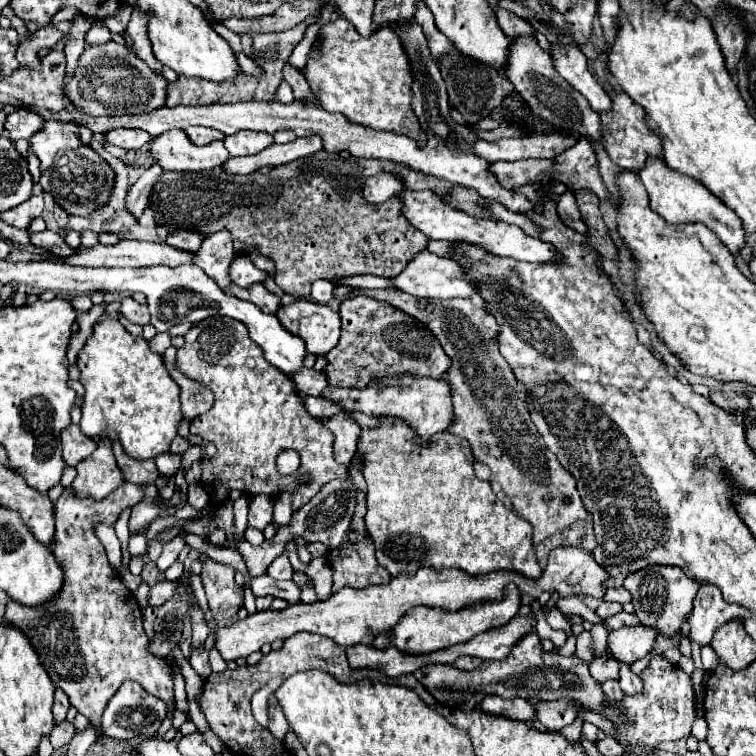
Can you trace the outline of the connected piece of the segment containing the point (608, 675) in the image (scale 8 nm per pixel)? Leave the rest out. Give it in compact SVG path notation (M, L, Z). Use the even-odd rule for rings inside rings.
M610 656L594 658L590 664L590 674L594 680L598 680L598 684L604 684L606 680L618 680L618 662L614 662Z

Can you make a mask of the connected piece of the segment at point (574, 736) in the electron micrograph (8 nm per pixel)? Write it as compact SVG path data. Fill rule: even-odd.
M576 718L576 720L574 720L570 726L566 726L566 728L560 732L561 734L564 734L568 740L574 740L574 742L578 742L582 733L582 724L584 724L584 722L580 718Z

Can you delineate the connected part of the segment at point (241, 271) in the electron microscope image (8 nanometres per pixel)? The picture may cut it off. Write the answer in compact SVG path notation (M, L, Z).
M234 256L232 264L230 264L232 284L246 288L246 286L250 286L254 282L262 282L264 278L268 278L268 274L262 272L260 268L256 268L248 256Z

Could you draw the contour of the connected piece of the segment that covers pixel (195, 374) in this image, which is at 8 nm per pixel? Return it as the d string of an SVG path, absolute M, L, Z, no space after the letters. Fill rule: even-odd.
M214 318L204 324L208 326L194 324L184 334L186 344L178 348L176 364L186 378L204 384L214 394L214 406L190 422L190 432L204 442L212 442L218 450L214 456L202 454L200 458L200 486L208 492L210 502L226 502L232 488L244 490L250 496L266 494L270 498L280 492L292 492L292 512L296 512L326 482L346 478L346 466L332 458L332 432L306 412L290 376L266 364L262 350L250 340L244 324L238 320L214 322ZM290 448L300 454L300 468L294 476L306 472L314 476L306 488L294 488L294 478L276 470L276 456Z

